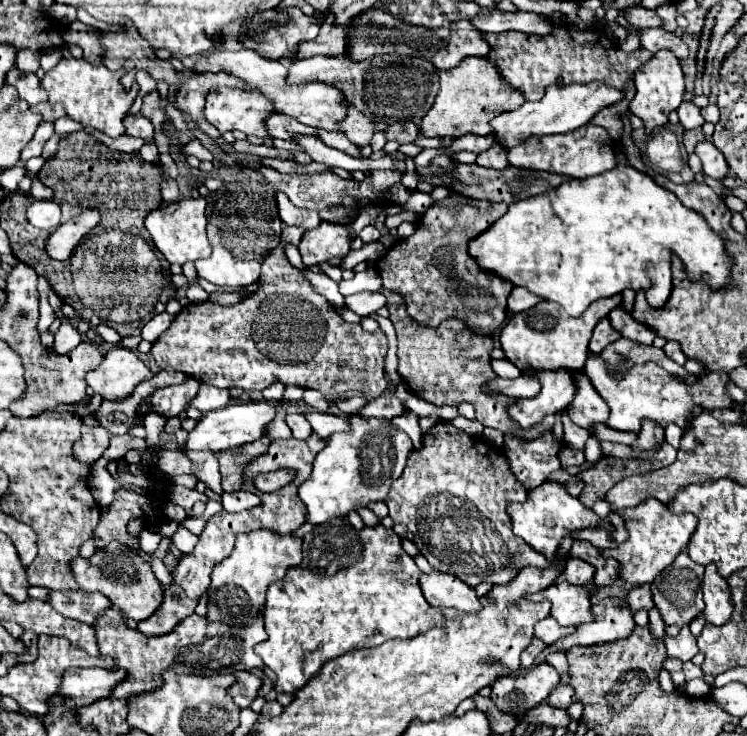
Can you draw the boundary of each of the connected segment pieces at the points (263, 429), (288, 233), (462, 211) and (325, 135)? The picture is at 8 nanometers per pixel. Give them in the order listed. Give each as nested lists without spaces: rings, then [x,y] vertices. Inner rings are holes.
[[[261,400],[261,402],[247,402],[247,404],[229,404],[221,410],[207,412],[203,420],[195,426],[195,430],[189,432],[189,440],[185,444],[185,450],[225,450],[225,448],[235,448],[243,446],[247,442],[259,440],[267,434],[267,426],[275,418],[275,406]]]
[[[283,226],[281,240],[283,240],[283,244],[285,244],[285,242],[289,242],[289,244],[297,246],[297,244],[301,242],[301,236],[303,236],[303,234],[305,234],[305,228],[297,228],[297,226],[289,228],[289,226]]]
[[[443,200],[425,212],[411,238],[397,240],[375,268],[383,278],[383,288],[399,292],[407,302],[407,312],[425,326],[435,328],[449,316],[461,318],[471,330],[479,334],[493,334],[507,318],[507,298],[513,284],[493,276],[493,272],[481,272],[477,260],[469,256],[465,244],[479,236],[507,212],[505,204],[473,202],[453,204]]]
[[[318,129],[317,136],[329,147],[345,151],[349,155],[356,158],[363,158],[359,152],[359,148],[350,142],[348,138],[341,132],[331,132]]]

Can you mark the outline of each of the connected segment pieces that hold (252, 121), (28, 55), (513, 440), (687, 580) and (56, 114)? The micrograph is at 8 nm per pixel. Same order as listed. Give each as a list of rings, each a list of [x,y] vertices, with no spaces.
[[[233,88],[209,92],[205,104],[205,118],[219,128],[221,134],[227,130],[239,130],[247,136],[269,138],[265,118],[273,112],[273,102],[265,100],[261,92],[243,92]]]
[[[29,48],[19,50],[17,52],[17,68],[23,72],[35,72],[39,68],[39,58],[41,58],[41,52],[33,52]]]
[[[552,431],[535,440],[505,436],[505,452],[509,458],[509,466],[527,490],[541,486],[553,470],[561,468],[557,454],[561,446],[563,442],[555,439]]]
[[[685,550],[677,556],[677,560],[669,568],[665,568],[665,572],[661,572],[661,576],[657,576],[657,580],[653,580],[651,584],[653,602],[667,624],[665,632],[669,636],[677,636],[683,624],[689,624],[697,614],[703,612],[705,602],[701,592],[701,580],[703,580],[703,566],[695,564]]]
[[[41,102],[41,104],[37,104],[37,106],[31,106],[31,110],[33,112],[37,112],[37,114],[41,114],[43,116],[43,120],[57,120],[57,118],[61,118],[61,116],[65,116],[65,110],[63,110],[63,106],[51,106],[49,102]]]

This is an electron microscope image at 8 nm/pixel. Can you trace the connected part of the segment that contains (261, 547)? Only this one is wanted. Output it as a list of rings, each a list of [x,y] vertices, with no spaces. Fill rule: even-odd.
[[[265,528],[239,534],[233,552],[211,572],[211,586],[207,590],[207,620],[225,622],[229,626],[249,624],[255,612],[265,604],[269,584],[281,580],[291,566],[297,566],[301,562],[301,542],[303,540],[293,534],[277,534]]]

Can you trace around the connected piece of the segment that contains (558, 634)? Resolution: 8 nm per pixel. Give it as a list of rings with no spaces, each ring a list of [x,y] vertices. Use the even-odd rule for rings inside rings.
[[[553,616],[541,620],[535,628],[535,636],[541,638],[547,646],[555,644],[559,638],[565,638],[573,632],[575,632],[575,626],[561,626],[561,624],[557,624],[557,620],[553,620]]]

